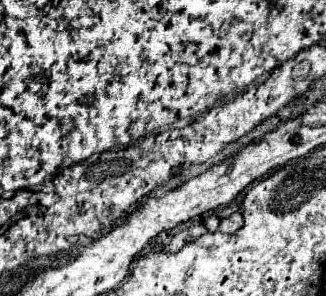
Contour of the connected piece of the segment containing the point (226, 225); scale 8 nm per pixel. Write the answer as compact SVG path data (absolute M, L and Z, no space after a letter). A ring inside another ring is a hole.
M236 211L236 213L232 213L228 219L222 219L222 221L220 221L218 231L220 231L220 233L236 233L242 225L244 225L242 213L240 213L240 211Z

